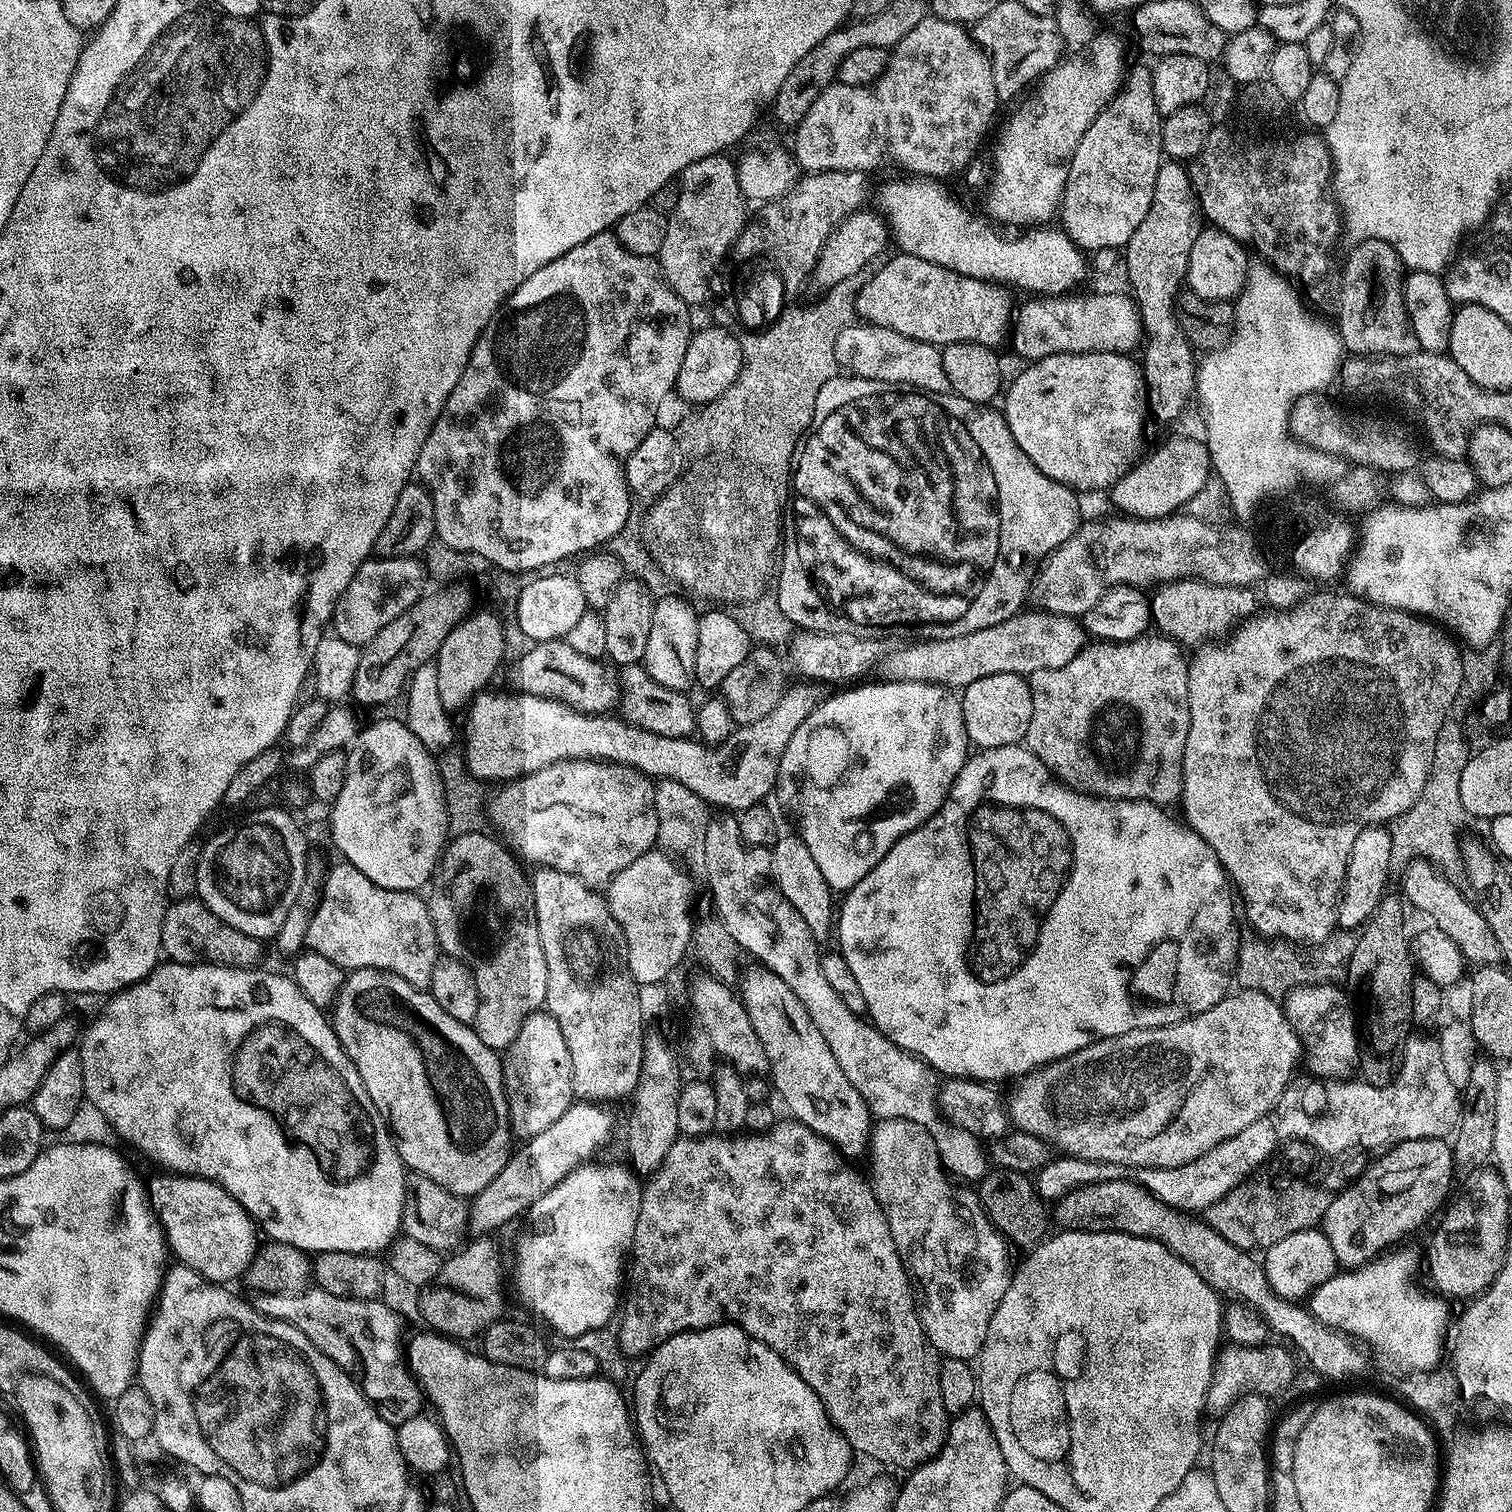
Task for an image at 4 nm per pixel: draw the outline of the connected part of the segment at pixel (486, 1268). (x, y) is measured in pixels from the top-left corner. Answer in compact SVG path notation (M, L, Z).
M469 1239L441 1263L433 1280L419 1289L416 1304L431 1331L468 1342L471 1336L479 1337L493 1322L501 1319L504 1290L500 1286L500 1252L488 1240L491 1239Z

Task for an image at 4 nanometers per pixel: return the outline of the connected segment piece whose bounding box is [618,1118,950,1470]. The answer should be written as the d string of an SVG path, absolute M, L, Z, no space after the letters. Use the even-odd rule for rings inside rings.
M783 1120L764 1132L680 1136L674 1146L670 1146L666 1158L662 1158L658 1170L647 1177L640 1193L638 1226L634 1226L626 1295L618 1312L620 1351L628 1358L644 1358L679 1332L701 1332L716 1324L737 1324L745 1334L770 1346L774 1354L783 1358L800 1375L802 1382L818 1394L832 1424L844 1435L853 1453L865 1452L880 1464L893 1464L903 1470L918 1468L942 1450L944 1439L948 1437L950 1413L942 1406L942 1390L938 1390L941 1357L924 1333L908 1271L894 1246L894 1238L890 1238L890 1222L886 1222L886 1214L865 1173L863 1176L858 1169L851 1168L848 1165L851 1163L837 1151L836 1145L810 1130L801 1120Z

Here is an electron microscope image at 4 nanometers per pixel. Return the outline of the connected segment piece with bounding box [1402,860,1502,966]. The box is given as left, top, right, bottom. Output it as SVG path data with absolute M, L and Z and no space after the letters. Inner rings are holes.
M1412 860L1411 863L1403 865L1404 892L1402 896L1409 905L1412 904L1420 912L1429 916L1431 923L1464 956L1465 961L1472 966L1496 966L1502 961L1502 946L1498 946L1498 938L1494 938L1494 930L1490 930L1486 918L1482 918L1480 909L1465 894L1461 888L1454 886L1445 878L1439 870L1428 860Z

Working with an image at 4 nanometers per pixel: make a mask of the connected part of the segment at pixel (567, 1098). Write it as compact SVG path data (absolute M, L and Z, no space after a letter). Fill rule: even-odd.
M547 1010L531 1012L526 1022L522 1022L522 1030L518 1030L514 1042L503 1049L502 1067L504 1093L508 1095L508 1121L517 1137L542 1134L542 1130L554 1126L574 1102L570 1050L558 1022Z

